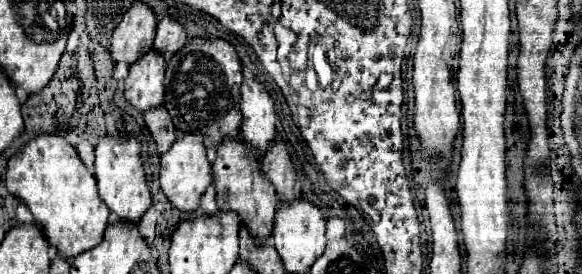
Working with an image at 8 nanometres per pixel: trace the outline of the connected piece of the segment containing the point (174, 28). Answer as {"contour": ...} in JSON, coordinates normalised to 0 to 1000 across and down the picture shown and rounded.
{"contour":[[[282,66],[271,88],[271,117],[268,117],[268,146],[265,146],[265,182],[282,197],[282,204],[296,204],[302,197],[313,168],[320,161],[320,117],[313,102],[313,88]]]}

